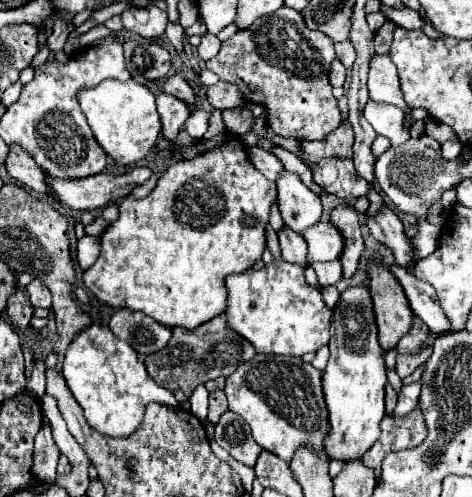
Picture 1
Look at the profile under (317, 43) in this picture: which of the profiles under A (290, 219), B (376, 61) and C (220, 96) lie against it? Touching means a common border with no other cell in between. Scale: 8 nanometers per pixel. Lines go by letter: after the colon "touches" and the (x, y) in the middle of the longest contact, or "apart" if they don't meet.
A: apart
B: apart
C: touches (237, 87)

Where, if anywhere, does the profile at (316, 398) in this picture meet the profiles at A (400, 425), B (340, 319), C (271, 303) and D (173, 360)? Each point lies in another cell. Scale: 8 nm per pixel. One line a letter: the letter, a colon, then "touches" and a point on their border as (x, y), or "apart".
A: apart
B: touches (327, 411)
C: touches (279, 354)
D: touches (240, 365)

